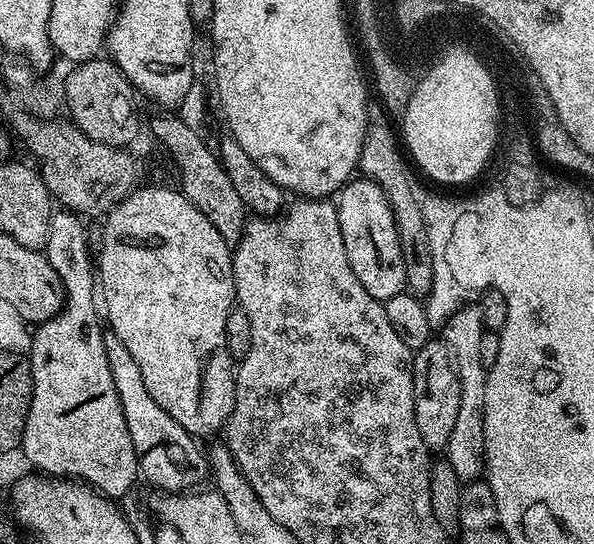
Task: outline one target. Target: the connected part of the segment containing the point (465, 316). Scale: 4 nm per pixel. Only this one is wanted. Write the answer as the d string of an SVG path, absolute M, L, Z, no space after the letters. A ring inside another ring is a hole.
M480 302L468 303L459 313L446 321L443 340L456 363L458 383L461 386L459 413L456 414L455 429L443 448L443 459L450 463L462 484L480 480L485 474L485 438L483 437L483 397L485 396L486 371L479 365L479 337L483 337L485 326L481 320Z

